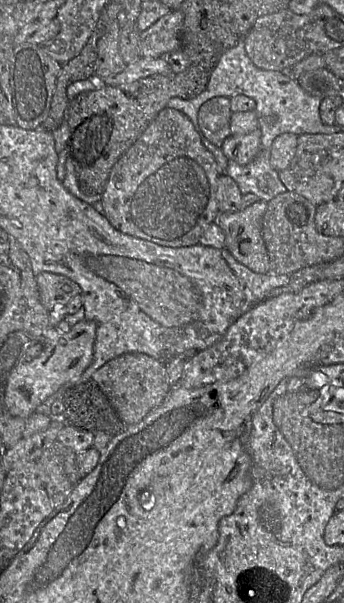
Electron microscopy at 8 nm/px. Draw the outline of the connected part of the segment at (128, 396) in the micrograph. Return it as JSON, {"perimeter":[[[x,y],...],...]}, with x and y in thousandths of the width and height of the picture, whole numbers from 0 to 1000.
{"perimeter":[[[366,585],[317,597],[270,619],[265,630],[282,635],[366,706],[413,697],[497,645],[483,622],[483,599],[416,585]]]}

